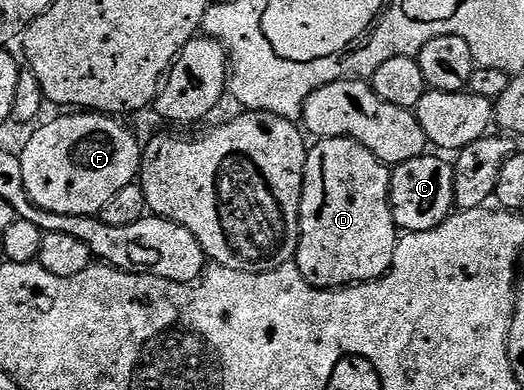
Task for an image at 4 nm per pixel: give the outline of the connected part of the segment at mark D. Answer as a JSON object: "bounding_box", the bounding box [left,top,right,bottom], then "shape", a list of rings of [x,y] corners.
{"bounding_box":[295,138,399,290],"shape":[[[322,138],[314,141],[308,147],[305,156],[305,171],[303,172],[303,188],[301,189],[301,235],[299,236],[295,259],[295,265],[299,268],[303,280],[307,280],[307,284],[320,290],[340,290],[347,286],[356,286],[358,282],[373,282],[377,278],[382,278],[393,267],[399,231],[389,207],[390,173],[390,167],[380,162],[371,151],[363,148],[363,144],[359,144],[354,138]]]}

